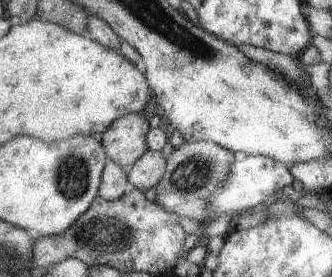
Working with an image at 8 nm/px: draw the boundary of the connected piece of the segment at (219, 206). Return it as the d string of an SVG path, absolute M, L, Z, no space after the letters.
M248 156L234 163L233 176L220 186L211 197L211 219L217 220L223 215L243 214L265 207L270 201L282 195L288 185L296 186L291 166L266 156Z

